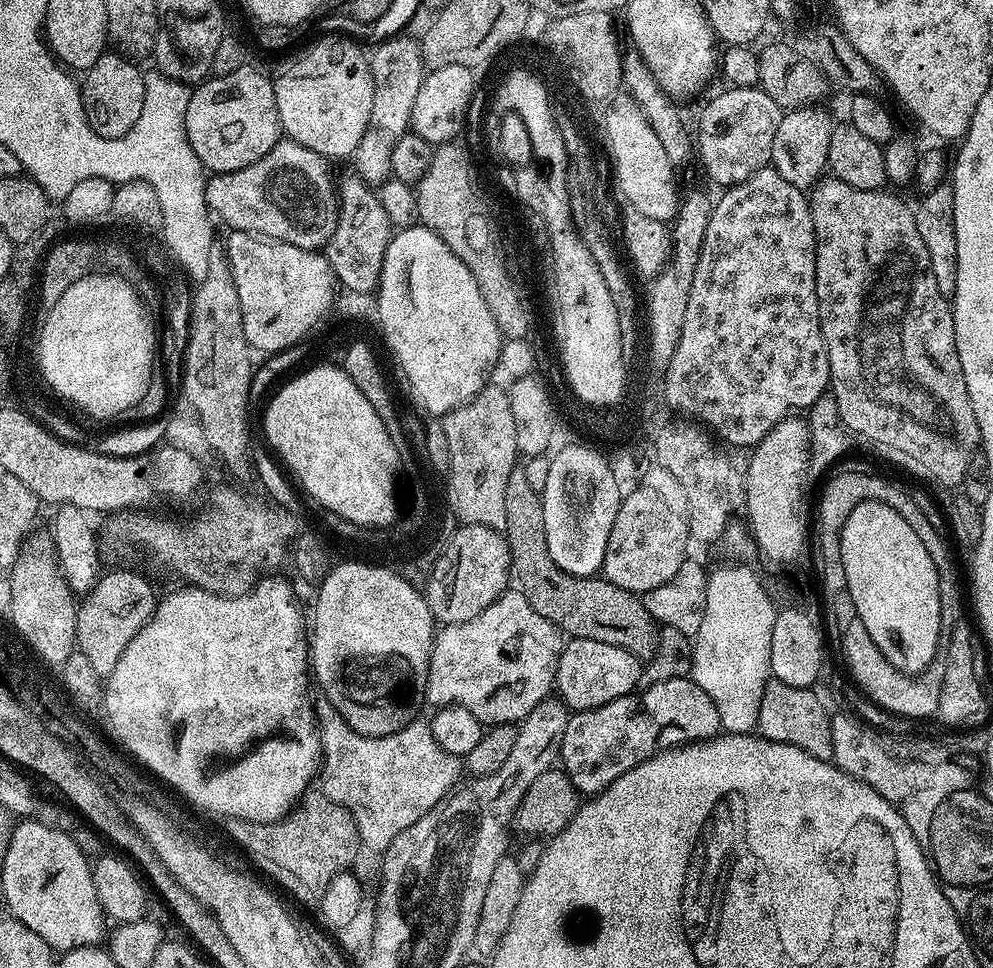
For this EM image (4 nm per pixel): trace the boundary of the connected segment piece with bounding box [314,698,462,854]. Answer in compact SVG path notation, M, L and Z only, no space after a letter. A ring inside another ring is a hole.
M320 698L315 701L314 711L320 734L322 767L318 772L318 784L324 795L329 796L354 818L360 835L360 843L376 854L382 854L404 830L414 826L435 804L440 803L457 787L456 779L462 776L461 757L446 754L438 742L434 742L431 723L417 718L402 730L385 736L363 736L346 722L331 701Z

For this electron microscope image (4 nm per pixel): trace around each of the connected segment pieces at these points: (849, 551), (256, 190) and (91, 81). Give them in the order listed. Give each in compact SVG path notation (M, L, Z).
M876 501L858 504L841 530L841 562L846 572L846 586L854 602L856 619L866 626L866 634L874 638L874 646L882 650L886 662L913 678L927 672L942 648L942 602L939 601L939 572L929 551L914 534L913 527L890 506Z
M281 139L258 162L242 170L209 175L204 186L208 211L225 224L225 229L234 232L251 232L269 242L299 248L323 249L336 225L338 211L338 192L328 164L314 150Z
M105 51L103 56L94 62L94 66L87 69L85 80L82 80L82 91L84 94L84 108L88 112L90 126L102 138L122 138L138 122L144 109L144 86L146 76L139 72L137 65L126 56L121 56L115 51Z

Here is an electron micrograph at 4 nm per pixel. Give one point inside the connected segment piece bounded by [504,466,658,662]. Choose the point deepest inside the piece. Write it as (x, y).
(594, 608)

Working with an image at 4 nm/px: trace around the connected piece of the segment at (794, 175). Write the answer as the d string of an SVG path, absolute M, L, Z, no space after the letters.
M805 106L785 111L778 122L778 130L774 134L771 167L776 169L790 186L801 190L815 189L818 181L825 175L830 154L830 134L834 127L834 119L820 106Z

